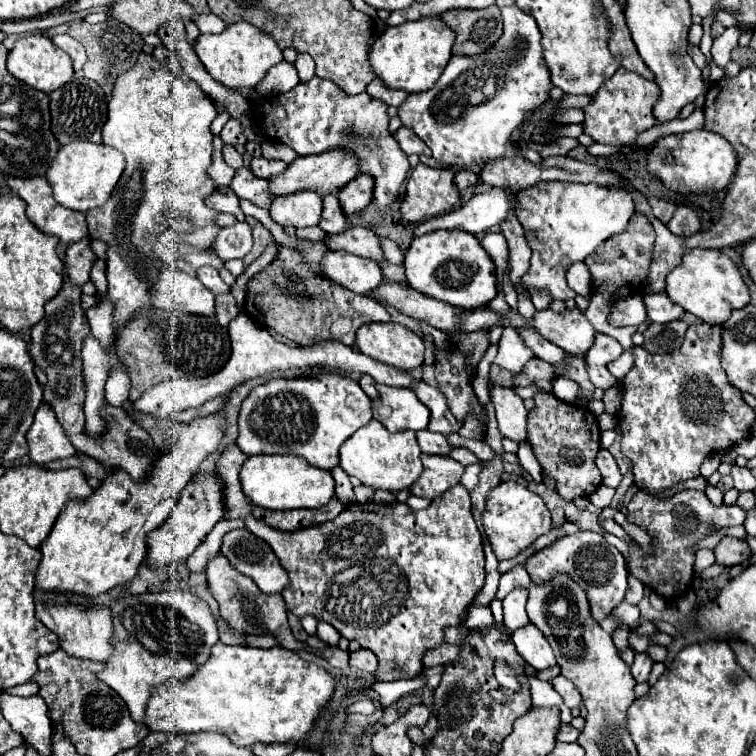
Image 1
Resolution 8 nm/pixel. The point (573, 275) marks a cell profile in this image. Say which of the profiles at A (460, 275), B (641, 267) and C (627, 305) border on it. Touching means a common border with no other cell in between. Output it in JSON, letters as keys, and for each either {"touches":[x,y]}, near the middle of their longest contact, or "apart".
{"A":"apart","B":{"touches":[590,277]},"C":"apart"}

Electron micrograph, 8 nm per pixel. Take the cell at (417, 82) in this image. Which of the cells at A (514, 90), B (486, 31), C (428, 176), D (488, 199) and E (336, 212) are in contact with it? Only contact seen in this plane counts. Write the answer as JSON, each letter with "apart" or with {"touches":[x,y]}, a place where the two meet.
{"A":{"touches":[436,80]},"B":{"touches":[452,31]},"C":"apart","D":"apart","E":"apart"}

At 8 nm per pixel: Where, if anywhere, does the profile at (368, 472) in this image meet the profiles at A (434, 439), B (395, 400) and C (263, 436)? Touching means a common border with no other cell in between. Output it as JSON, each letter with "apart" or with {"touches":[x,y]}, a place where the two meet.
{"A":{"touches":[418,443]},"B":{"touches":[390,430]},"C":{"touches":[350,437]}}

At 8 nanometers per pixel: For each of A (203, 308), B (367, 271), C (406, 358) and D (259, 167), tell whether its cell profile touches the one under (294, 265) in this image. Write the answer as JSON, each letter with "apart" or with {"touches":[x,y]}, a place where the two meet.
{"A":"apart","B":{"touches":[344,286]},"C":{"touches":[367,323]},"D":"apart"}

